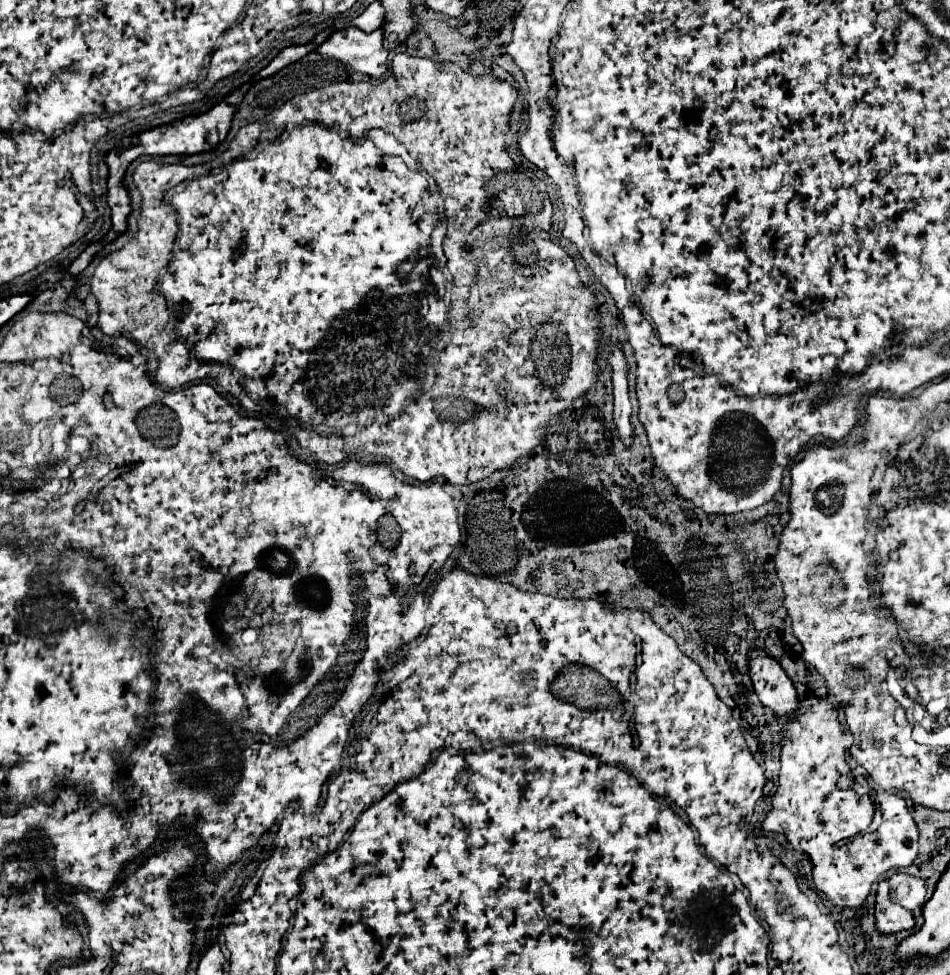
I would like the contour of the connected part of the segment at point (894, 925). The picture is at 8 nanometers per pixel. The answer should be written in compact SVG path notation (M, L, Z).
M887 880L879 882L875 896L875 926L881 934L897 934L901 930L911 930L915 926L913 914L903 906L893 904L889 900L889 884Z

